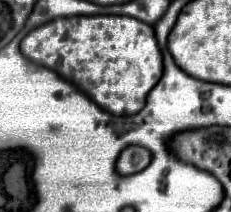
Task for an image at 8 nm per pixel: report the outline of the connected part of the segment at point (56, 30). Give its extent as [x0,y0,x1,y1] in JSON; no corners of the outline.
[22,16,162,116]

